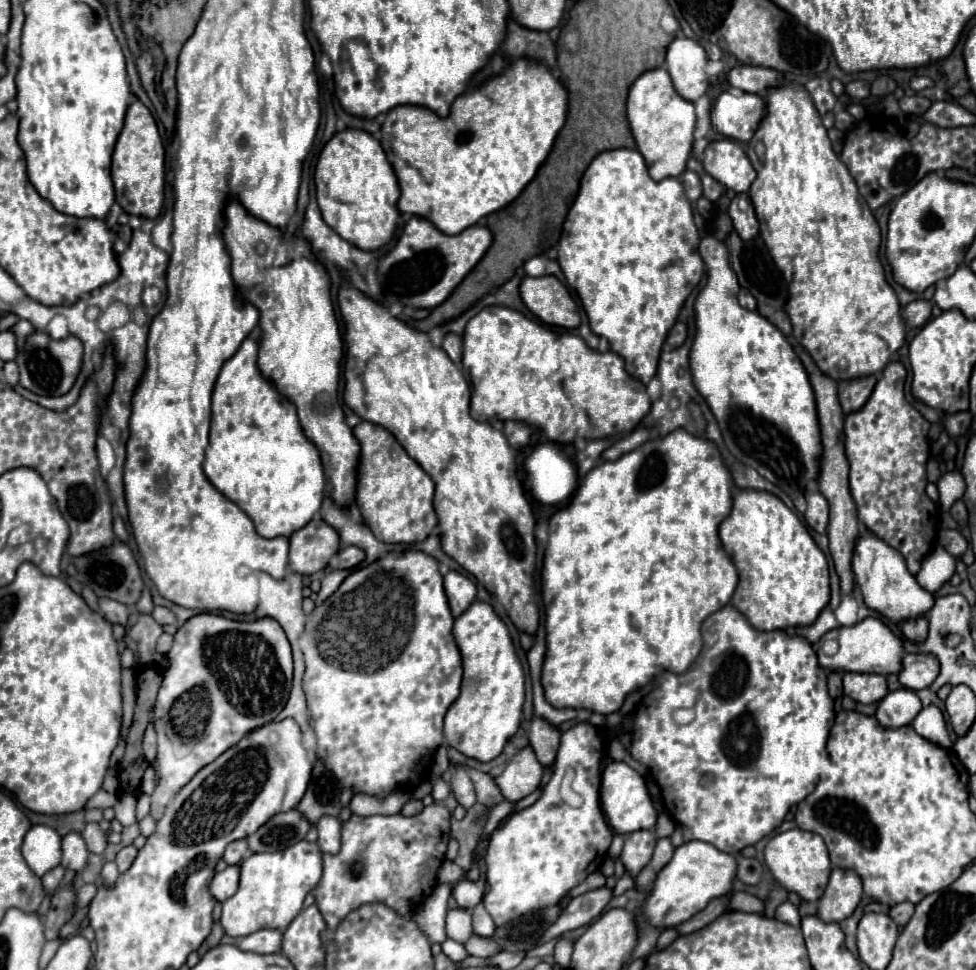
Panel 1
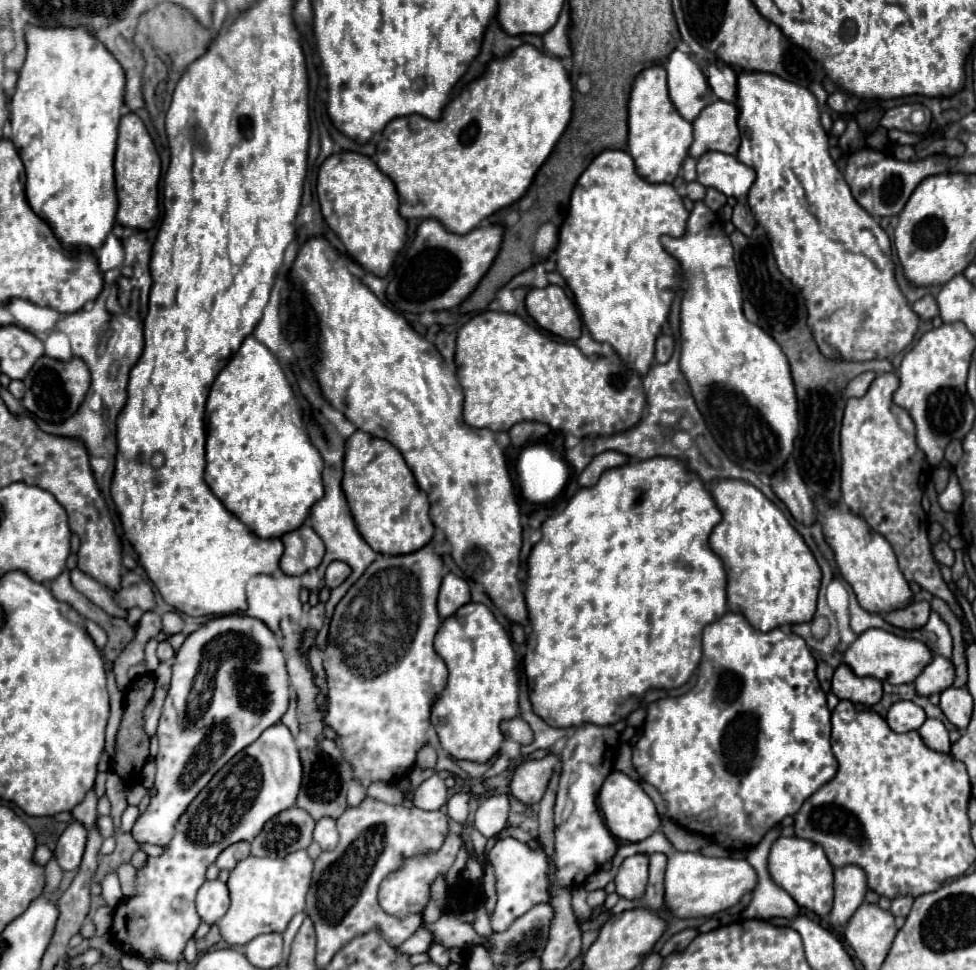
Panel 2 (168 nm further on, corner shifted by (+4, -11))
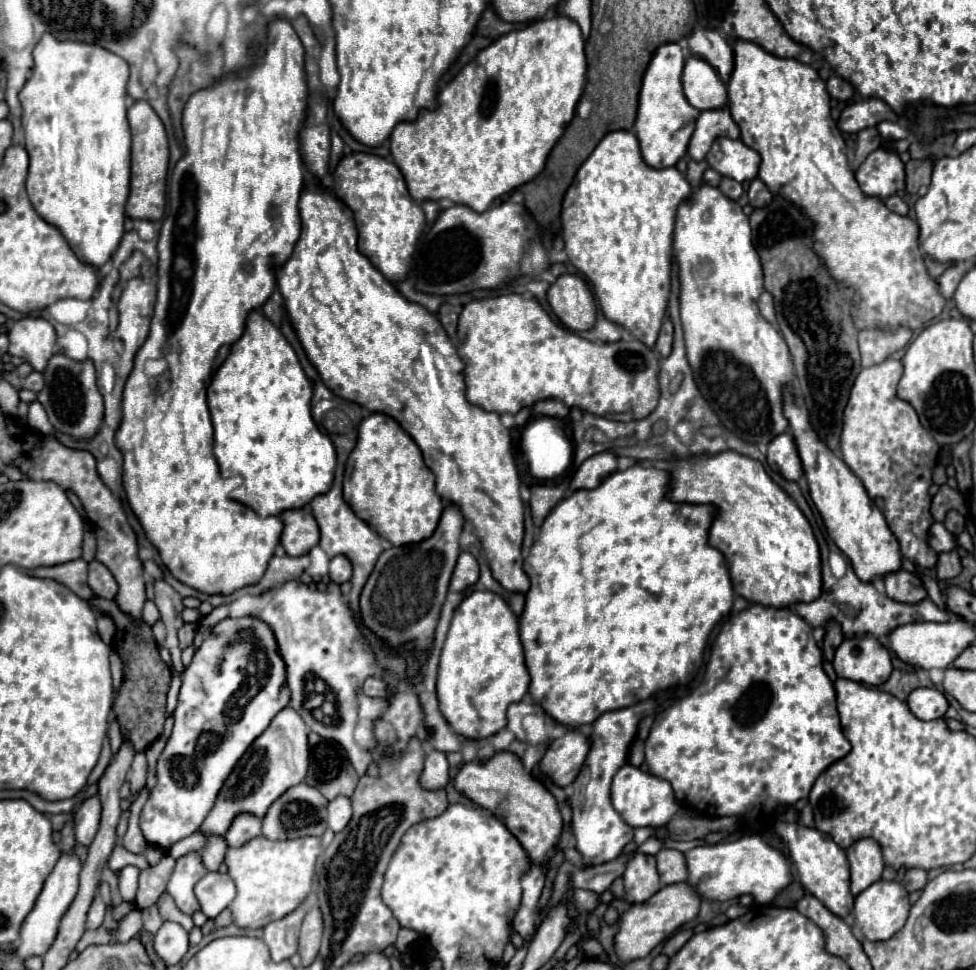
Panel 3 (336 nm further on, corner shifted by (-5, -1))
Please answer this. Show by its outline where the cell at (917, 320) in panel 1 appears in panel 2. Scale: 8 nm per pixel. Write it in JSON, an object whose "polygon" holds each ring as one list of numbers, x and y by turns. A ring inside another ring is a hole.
{"polygon":[[927,295,927,297,919,299,917,303,913,303,913,311,919,315,919,319,921,319,921,321,933,319,933,317,939,313,937,303,935,303,935,299,933,299,931,295]]}

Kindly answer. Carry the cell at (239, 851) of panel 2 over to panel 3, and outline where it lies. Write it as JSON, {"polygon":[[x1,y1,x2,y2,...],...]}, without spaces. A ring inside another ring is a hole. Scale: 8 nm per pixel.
{"polygon":[[236,815,234,823,230,823,224,837,230,847,240,847,246,841,258,837,260,829,262,829,262,821,256,815]]}

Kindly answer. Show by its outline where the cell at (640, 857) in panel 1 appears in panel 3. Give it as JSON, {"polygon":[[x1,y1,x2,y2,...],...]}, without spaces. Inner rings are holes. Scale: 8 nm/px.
{"polygon":[[636,853,636,857,626,867,624,885,626,885,626,901,628,903,644,903,654,893,658,893,662,885,658,881,654,857]]}

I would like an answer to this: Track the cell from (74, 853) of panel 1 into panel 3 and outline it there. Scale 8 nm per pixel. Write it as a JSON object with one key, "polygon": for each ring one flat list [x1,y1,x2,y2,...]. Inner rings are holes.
{"polygon":[[98,795,84,799,78,813,74,815,74,829,76,829,78,843,82,843,82,845,92,843,92,839,100,827,100,813,102,813,102,807,100,807]]}

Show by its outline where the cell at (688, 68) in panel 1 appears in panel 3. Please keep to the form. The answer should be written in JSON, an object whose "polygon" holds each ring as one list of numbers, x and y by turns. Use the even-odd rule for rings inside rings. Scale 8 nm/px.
{"polygon":[[688,55,682,83,684,83,686,99,690,101,690,105,694,105,700,111,722,109,728,105,726,83,704,59]]}

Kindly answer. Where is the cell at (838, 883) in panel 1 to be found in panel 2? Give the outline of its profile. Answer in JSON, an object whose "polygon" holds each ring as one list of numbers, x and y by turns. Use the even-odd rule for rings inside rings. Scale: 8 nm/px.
{"polygon":[[847,865,835,869,835,899,829,913,829,923,835,927,847,925,851,915,861,907,867,893,867,879,861,867]]}

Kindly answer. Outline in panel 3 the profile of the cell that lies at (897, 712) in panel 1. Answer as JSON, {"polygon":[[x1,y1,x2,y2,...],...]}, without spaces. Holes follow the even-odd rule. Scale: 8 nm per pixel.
{"polygon":[[918,687,910,693,906,703,910,711,922,721,940,719,948,711,948,699,938,687]]}

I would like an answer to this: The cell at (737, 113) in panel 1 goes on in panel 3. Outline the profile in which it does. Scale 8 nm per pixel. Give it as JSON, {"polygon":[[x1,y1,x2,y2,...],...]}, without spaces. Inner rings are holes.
{"polygon":[[728,107,702,111,698,121,696,121,696,129,694,129,694,135,690,139,690,145,688,145,688,155,694,161,704,161,706,153,710,151,712,141,716,137,722,137,722,135,730,137,730,139,740,137,740,129,734,123]]}

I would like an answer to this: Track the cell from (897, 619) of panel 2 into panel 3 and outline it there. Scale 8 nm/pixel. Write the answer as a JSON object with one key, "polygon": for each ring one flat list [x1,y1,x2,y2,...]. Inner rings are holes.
{"polygon":[[898,569,894,573,884,575,884,585,888,597,894,601,918,603,926,597,926,589,922,581,914,573,908,573,906,569]]}

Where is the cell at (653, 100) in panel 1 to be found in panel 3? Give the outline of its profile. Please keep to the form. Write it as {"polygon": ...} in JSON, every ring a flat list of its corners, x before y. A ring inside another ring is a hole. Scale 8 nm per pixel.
{"polygon":[[664,43,652,57,642,81,634,133,640,141,644,161,656,169,672,167,678,163,678,159,686,153,688,141,694,133,696,119,700,115,700,111,688,103,682,89,684,61,686,55,678,43]]}

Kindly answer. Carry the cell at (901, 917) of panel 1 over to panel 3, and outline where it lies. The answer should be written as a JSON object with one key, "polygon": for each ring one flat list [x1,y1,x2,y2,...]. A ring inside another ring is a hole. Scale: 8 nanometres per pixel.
{"polygon":[[908,869,904,879,902,879,904,887,912,893,912,891,918,891,922,889,926,883,928,883,928,873,924,869]]}

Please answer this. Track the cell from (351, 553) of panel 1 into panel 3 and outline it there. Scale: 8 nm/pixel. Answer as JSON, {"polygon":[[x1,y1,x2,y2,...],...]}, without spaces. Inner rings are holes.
{"polygon":[[336,555,330,561,330,579,340,585,344,581,350,581,350,577,352,577,352,565,350,565,350,561,344,555]]}

